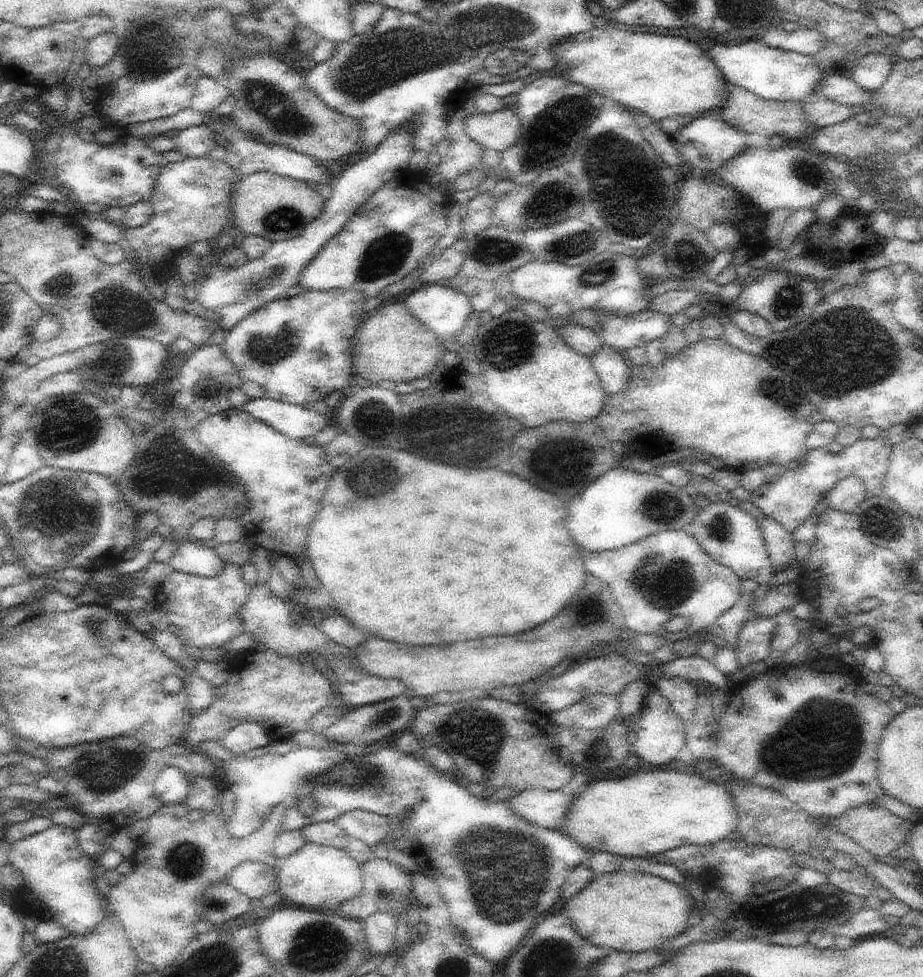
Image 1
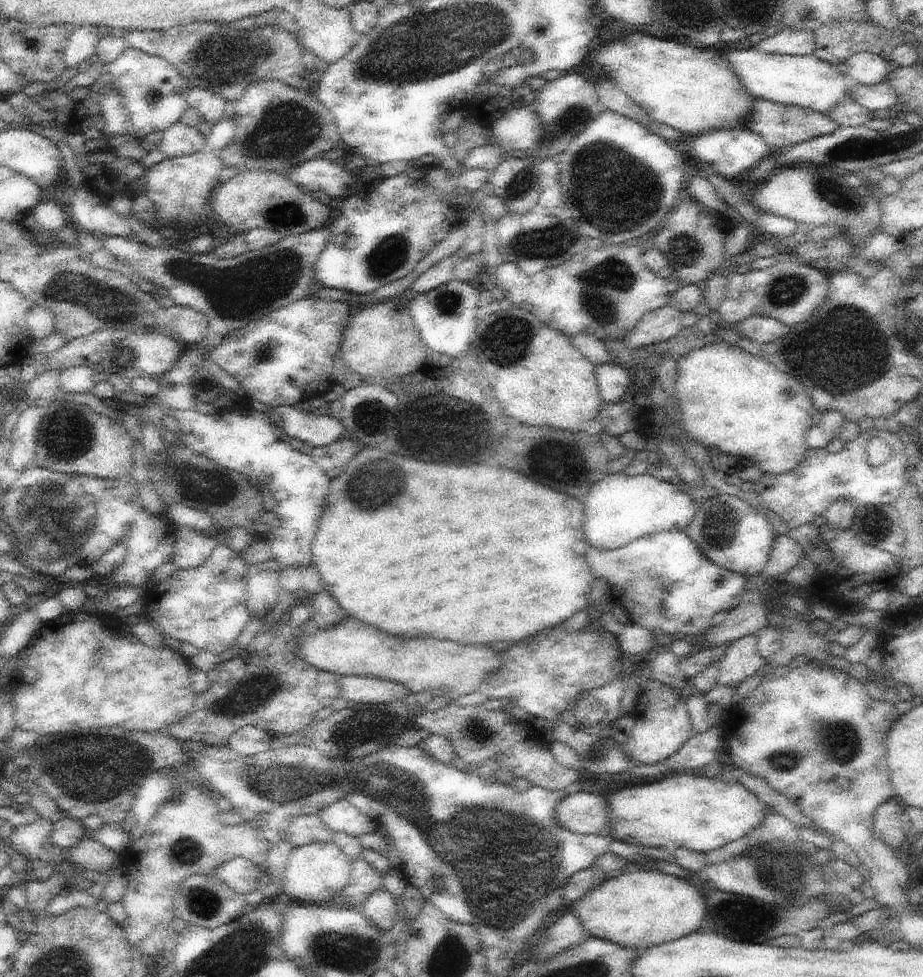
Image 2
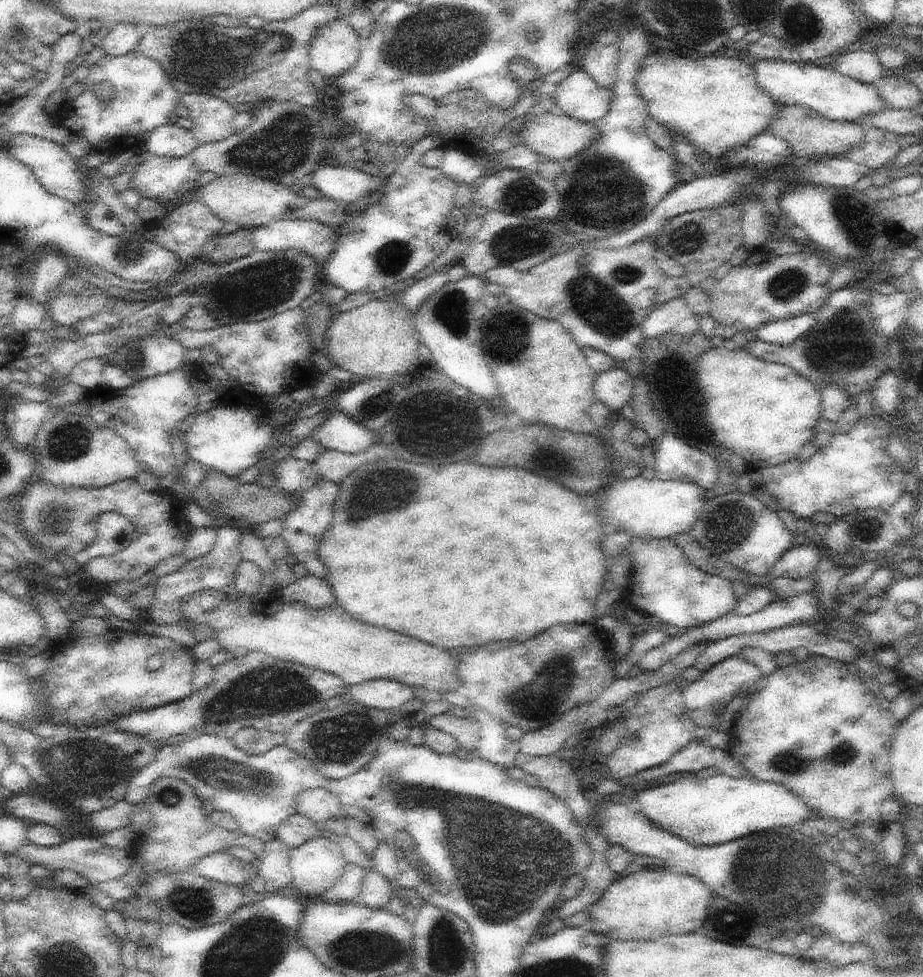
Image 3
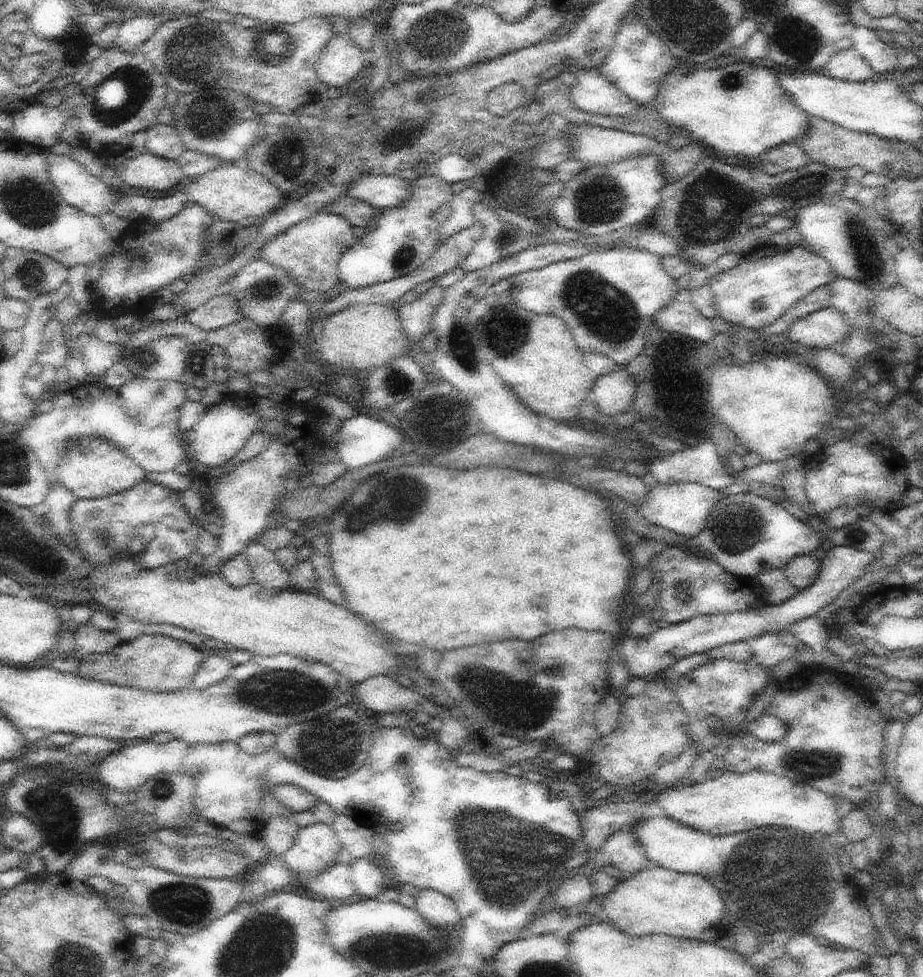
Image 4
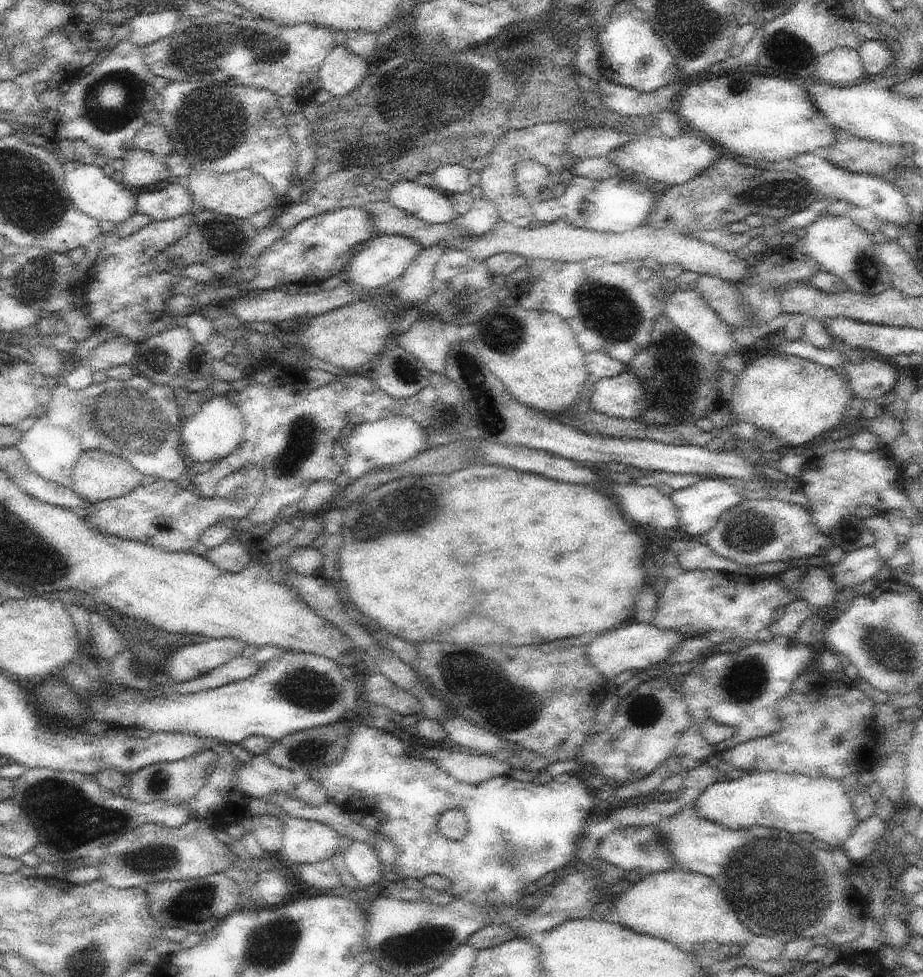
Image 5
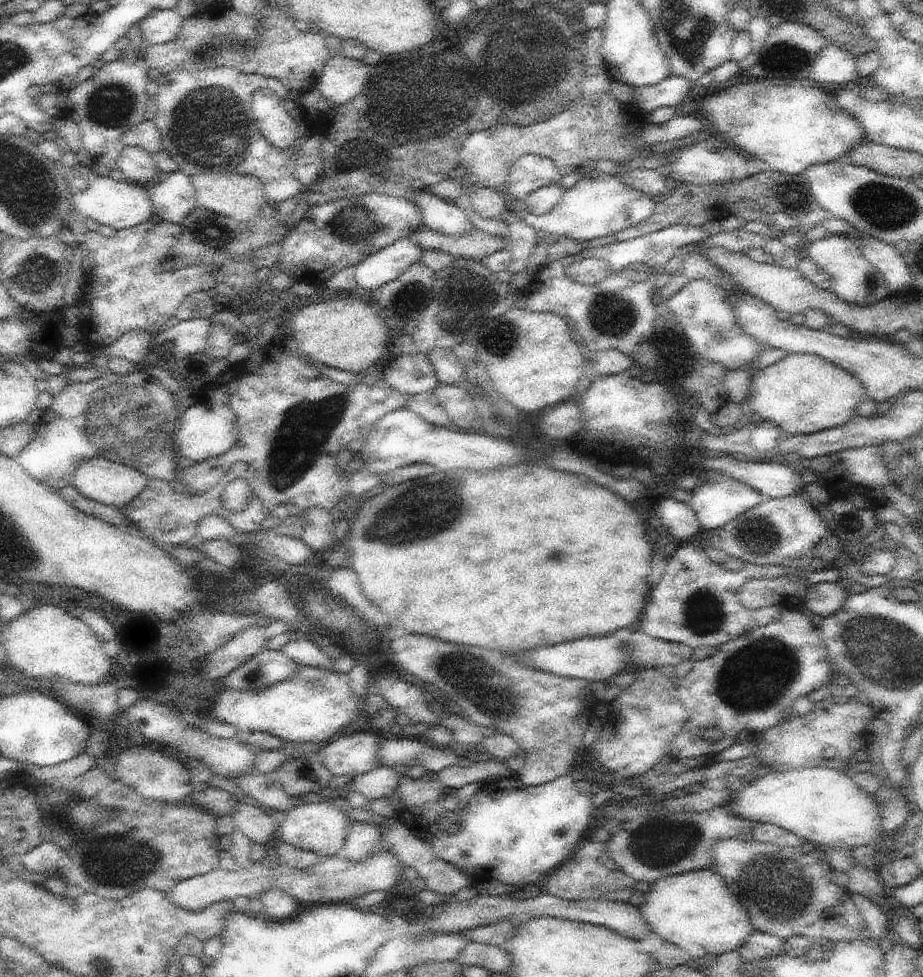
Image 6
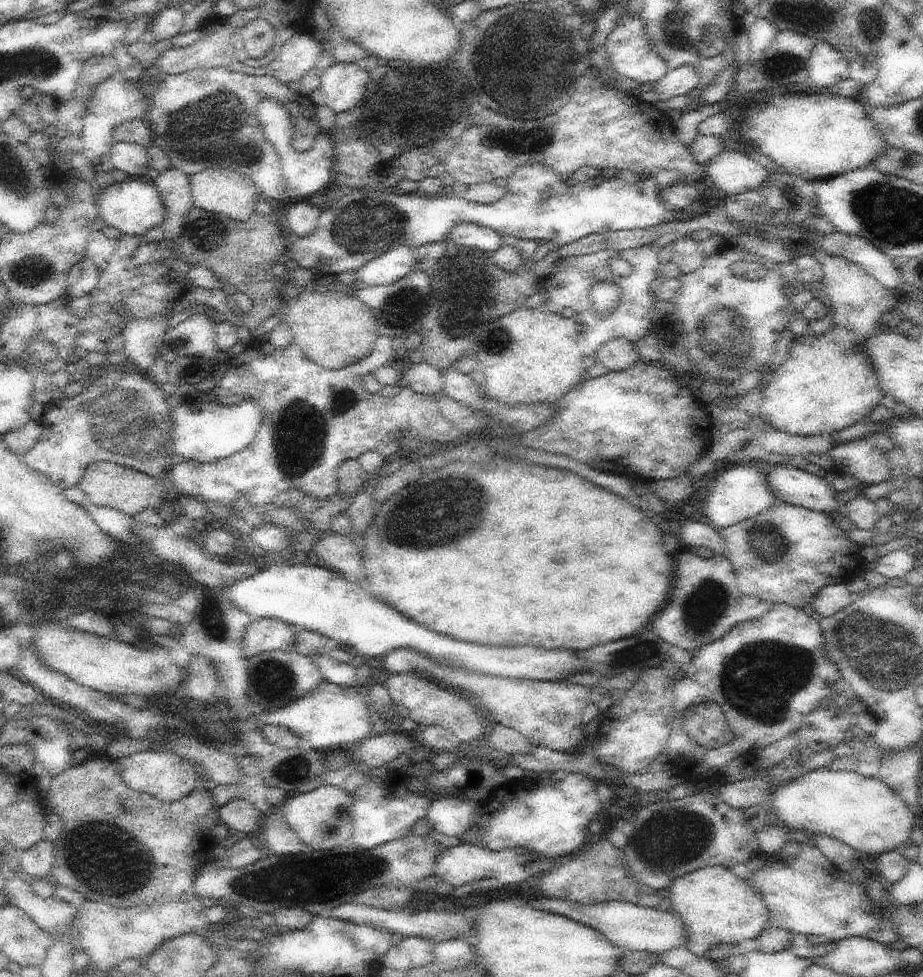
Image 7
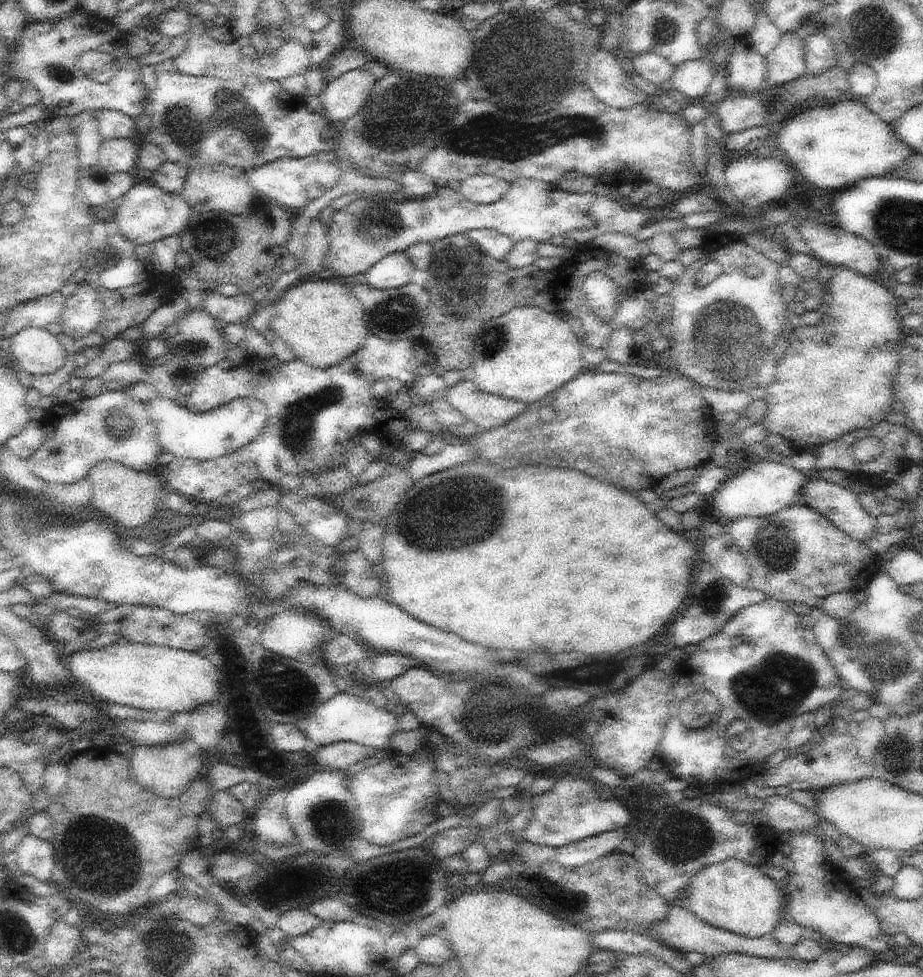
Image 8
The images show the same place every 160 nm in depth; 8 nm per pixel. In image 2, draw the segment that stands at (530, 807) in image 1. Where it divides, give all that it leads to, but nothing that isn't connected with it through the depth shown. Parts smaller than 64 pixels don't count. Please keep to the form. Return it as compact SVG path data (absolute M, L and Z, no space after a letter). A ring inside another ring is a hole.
M577 792L558 804L555 818L566 830L583 835L609 835L609 802L605 795Z

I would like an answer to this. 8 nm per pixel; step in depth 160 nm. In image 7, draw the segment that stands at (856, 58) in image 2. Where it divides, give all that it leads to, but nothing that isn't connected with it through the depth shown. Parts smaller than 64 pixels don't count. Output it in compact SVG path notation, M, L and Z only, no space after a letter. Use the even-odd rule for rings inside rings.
M817 41L809 64L810 78L814 80L817 89L836 86L849 78L849 56L827 42Z

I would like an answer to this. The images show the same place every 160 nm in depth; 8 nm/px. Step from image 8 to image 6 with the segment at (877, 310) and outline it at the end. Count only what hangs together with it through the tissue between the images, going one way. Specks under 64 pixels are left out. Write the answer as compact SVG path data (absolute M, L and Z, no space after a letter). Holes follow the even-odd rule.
M851 233L830 235L811 245L804 245L802 252L830 276L831 292L842 298L842 302L848 302L850 306L872 306L889 296L891 293L882 274L860 254L859 238L854 238ZM790 353L780 362L764 368L753 370L755 381L750 386L752 410L762 417L765 424L775 425L790 435L808 435L840 427L856 414L860 402L868 398L865 384L862 384L852 372L813 353Z

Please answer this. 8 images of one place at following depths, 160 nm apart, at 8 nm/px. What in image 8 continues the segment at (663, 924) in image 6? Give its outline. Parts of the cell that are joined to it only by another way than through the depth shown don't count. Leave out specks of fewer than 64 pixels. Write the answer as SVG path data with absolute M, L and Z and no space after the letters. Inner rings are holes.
M730 859L712 863L697 872L688 883L686 895L684 904L706 924L737 935L756 938L774 934L784 912L786 893L783 886L764 874L763 869L738 859Z

